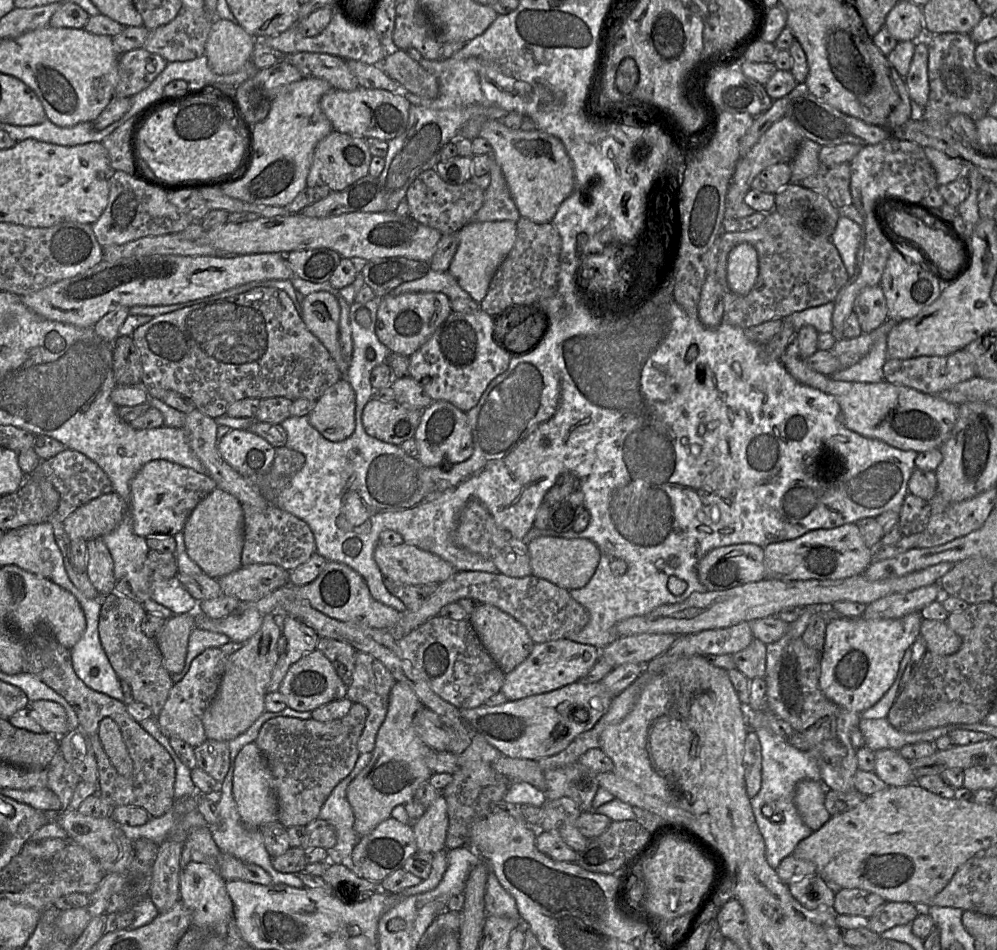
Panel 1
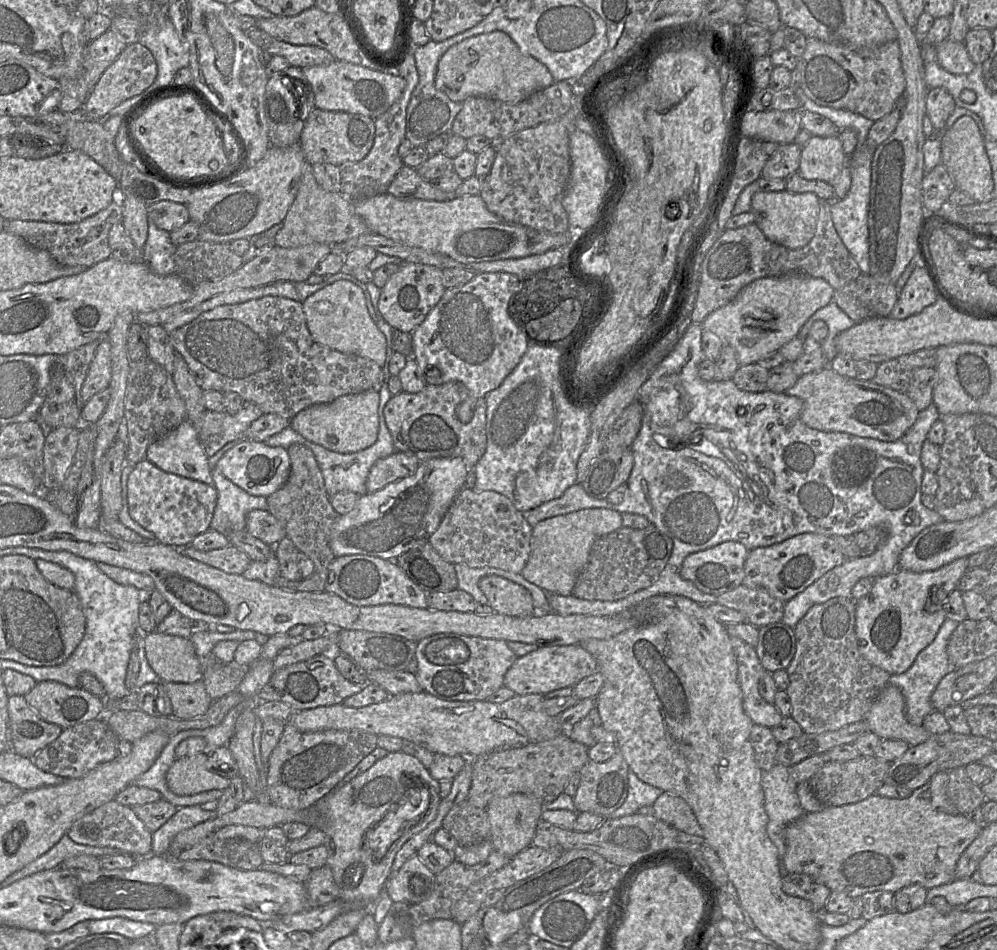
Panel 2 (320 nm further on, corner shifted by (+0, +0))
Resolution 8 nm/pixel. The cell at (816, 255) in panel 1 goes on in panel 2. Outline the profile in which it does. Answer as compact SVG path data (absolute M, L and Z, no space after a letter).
M820 200L814 237L800 249L790 249L770 241L755 223L737 229L725 229L702 263L697 298L691 314L692 323L703 323L709 314L731 302L752 281L786 274L821 278L834 290L842 289L862 274L835 229L831 204L827 200Z

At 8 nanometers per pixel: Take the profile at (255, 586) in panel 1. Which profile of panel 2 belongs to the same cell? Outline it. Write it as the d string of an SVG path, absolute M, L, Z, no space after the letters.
M232 544L224 548L208 551L196 550L191 545L182 547L180 550L194 560L229 574L242 575L252 562L243 551Z

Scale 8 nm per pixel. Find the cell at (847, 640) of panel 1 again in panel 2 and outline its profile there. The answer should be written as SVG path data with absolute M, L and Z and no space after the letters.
M962 557L933 571L915 573L898 569L886 576L875 578L871 591L856 601L855 632L860 654L891 675L907 671L918 654L934 641L946 619L945 605L949 603L948 596L968 570L968 557Z

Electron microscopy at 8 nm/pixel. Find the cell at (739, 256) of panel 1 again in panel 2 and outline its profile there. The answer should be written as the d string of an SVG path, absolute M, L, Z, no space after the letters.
M804 274L763 277L746 285L731 302L709 314L702 325L704 329L716 334L723 345L735 349L740 366L757 363L797 337L805 322L833 300L834 292L834 288L825 280Z

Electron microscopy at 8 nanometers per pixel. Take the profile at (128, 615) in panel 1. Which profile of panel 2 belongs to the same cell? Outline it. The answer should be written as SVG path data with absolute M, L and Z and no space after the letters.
M202 680L193 683L175 683L161 681L171 705L171 716L188 720L204 714L213 702Z

